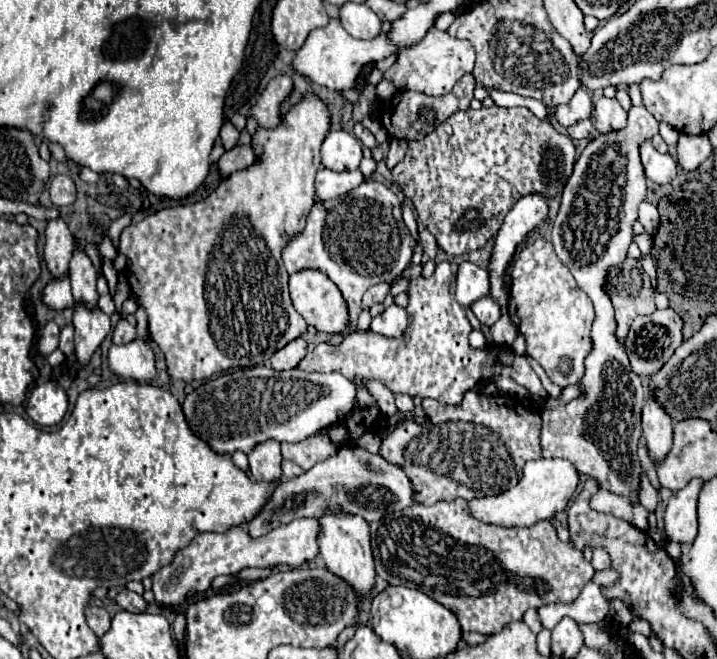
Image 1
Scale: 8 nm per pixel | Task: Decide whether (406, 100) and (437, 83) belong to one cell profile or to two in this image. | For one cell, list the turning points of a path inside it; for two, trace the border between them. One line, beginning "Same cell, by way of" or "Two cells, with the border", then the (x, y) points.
Two cells, with the border (399, 91), (413, 90), (414, 92), (423, 92), (428, 96), (445, 96), (448, 92), (452, 91), (454, 84), (459, 82), (462, 76), (472, 73)

